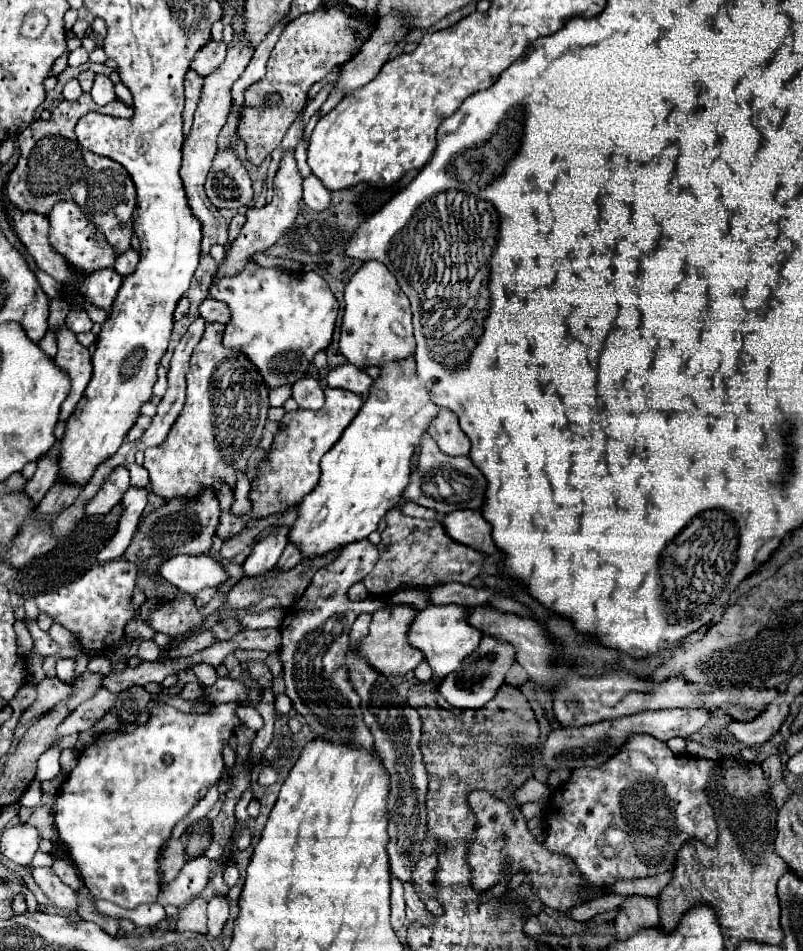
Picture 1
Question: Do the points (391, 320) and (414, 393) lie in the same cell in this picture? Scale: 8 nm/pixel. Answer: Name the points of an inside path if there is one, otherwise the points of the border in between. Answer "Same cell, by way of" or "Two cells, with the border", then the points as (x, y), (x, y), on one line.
Two cells, with the border (381, 369), (385, 367), (386, 364), (401, 363), (401, 361), (411, 359), (411, 357), (413, 357)

